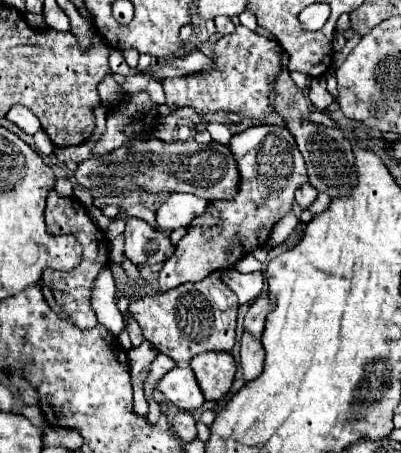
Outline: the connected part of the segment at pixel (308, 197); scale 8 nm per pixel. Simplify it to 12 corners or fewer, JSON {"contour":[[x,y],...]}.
{"contour":[[312,183],[296,189],[296,201],[302,209],[314,201],[318,191]]}

